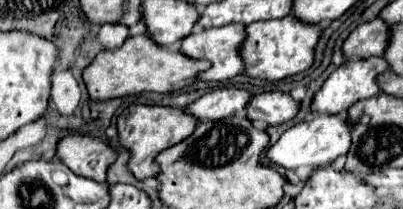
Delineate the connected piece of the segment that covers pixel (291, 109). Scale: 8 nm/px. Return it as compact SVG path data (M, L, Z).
M274 90L258 94L248 104L248 118L250 120L264 120L270 126L282 124L292 120L300 110L300 102L294 100L290 94Z

